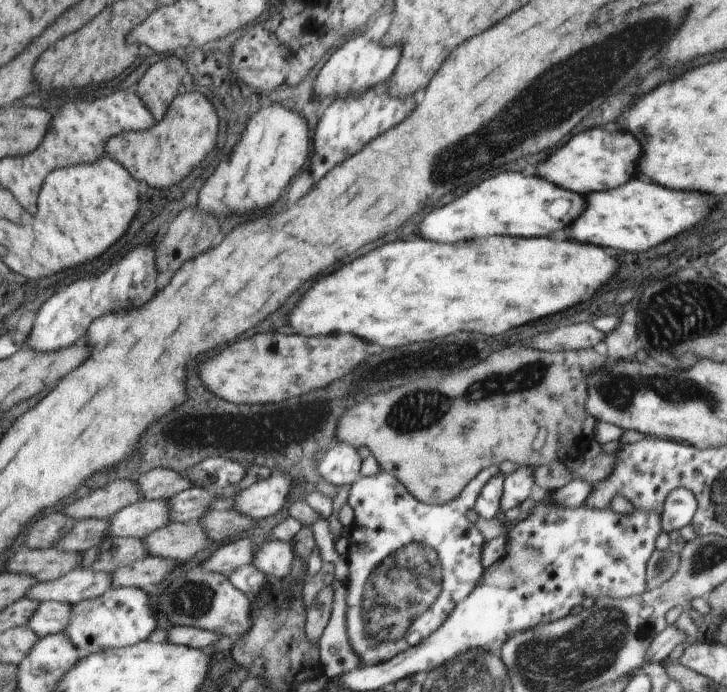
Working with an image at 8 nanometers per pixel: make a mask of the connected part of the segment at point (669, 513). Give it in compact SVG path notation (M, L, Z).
M686 488L672 490L662 508L662 531L672 532L681 530L686 525L690 525L697 510L697 501L694 494Z

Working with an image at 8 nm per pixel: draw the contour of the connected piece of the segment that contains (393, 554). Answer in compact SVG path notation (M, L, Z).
M498 465L490 466L485 470L482 470L472 482L470 482L463 492L460 492L459 496L456 496L454 500L446 502L445 504L425 504L419 502L412 494L406 489L404 484L400 483L400 480L396 479L396 476L392 476L391 473L387 473L382 470L382 472L375 474L371 477L360 477L355 483L351 484L349 490L347 502L354 510L354 519L352 527L349 534L349 547L346 554L346 559L349 564L348 567L348 578L347 578L347 609L345 616L345 633L348 635L348 642L354 650L354 654L360 658L362 666L376 666L376 664L381 664L392 660L397 655L402 652L406 652L408 648L412 646L418 646L422 644L424 640L431 636L445 620L450 616L450 612L456 608L464 600L472 594L472 590L480 584L482 576L484 576L484 566L482 565L482 552L483 546L485 545L485 539L482 534L478 531L475 524L470 522L466 513L468 510L474 508L480 492L483 491L484 486L491 480L496 474L499 474L500 470Z

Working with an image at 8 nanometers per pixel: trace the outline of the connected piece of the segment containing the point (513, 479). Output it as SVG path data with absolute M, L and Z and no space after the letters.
M519 465L518 470L506 475L504 494L500 498L500 517L516 507L527 507L534 484L534 470L538 465Z

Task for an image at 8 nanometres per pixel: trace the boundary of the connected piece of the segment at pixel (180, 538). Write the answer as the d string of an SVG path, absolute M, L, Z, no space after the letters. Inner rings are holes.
M171 522L145 537L143 543L148 555L186 562L202 552L208 540L202 522Z

